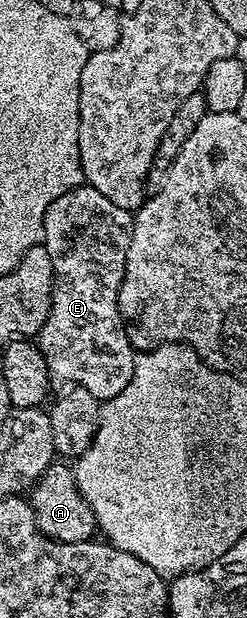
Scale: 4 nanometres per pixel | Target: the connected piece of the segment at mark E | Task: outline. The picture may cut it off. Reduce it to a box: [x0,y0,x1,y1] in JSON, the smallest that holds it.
[37,184,136,400]

